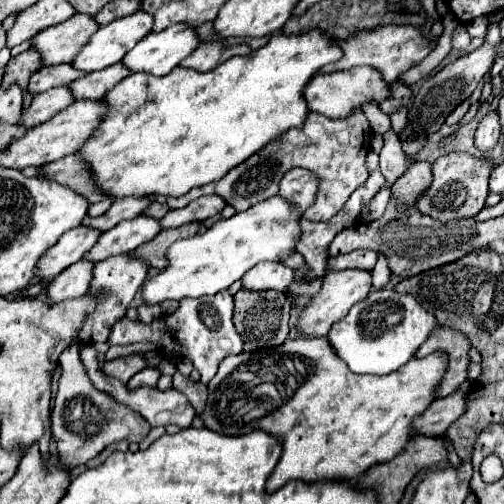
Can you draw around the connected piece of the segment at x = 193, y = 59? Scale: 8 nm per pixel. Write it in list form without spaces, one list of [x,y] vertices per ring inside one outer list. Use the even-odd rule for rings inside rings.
[[[201,43],[191,55],[187,55],[187,59],[183,59],[183,63],[179,63],[179,67],[207,73],[235,55],[249,55],[249,53],[251,47],[245,43],[233,47],[223,47],[223,43]]]

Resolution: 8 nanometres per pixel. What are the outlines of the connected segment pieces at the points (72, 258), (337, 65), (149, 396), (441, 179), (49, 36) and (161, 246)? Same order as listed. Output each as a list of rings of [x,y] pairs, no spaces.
[[[75,227],[61,235],[61,239],[55,243],[55,247],[49,247],[45,251],[43,259],[39,261],[37,267],[37,277],[39,279],[53,279],[59,275],[63,269],[69,265],[77,263],[99,239],[99,231],[87,229],[87,227]]]
[[[387,25],[387,27],[377,27],[371,31],[359,31],[355,35],[349,35],[347,39],[335,39],[335,43],[341,47],[343,57],[327,67],[323,67],[323,73],[333,73],[333,71],[345,71],[357,65],[367,65],[377,69],[383,79],[387,79],[387,83],[397,81],[397,75],[407,71],[409,67],[413,67],[415,63],[423,61],[431,49],[429,49],[429,41],[427,37],[421,35],[419,29],[411,27],[411,25]]]
[[[83,345],[81,347],[81,363],[85,365],[87,375],[89,375],[91,383],[97,387],[97,391],[103,391],[105,395],[111,395],[115,401],[123,403],[125,407],[131,407],[133,411],[143,415],[151,427],[159,427],[159,425],[165,427],[165,425],[171,425],[171,423],[179,425],[179,427],[189,427],[191,425],[191,421],[195,417],[195,409],[191,407],[191,403],[185,399],[185,395],[181,391],[175,391],[175,389],[161,391],[157,387],[137,387],[137,389],[125,387],[125,383],[119,383],[119,379],[111,379],[101,371],[99,361],[97,361],[97,351],[95,351],[93,345]]]
[[[449,153],[439,157],[433,165],[433,183],[431,187],[417,199],[415,207],[423,215],[429,215],[441,223],[449,223],[453,219],[469,219],[475,217],[487,199],[487,179],[491,175],[491,165],[485,157],[473,157],[469,153]]]
[[[75,13],[71,19],[47,27],[31,39],[31,49],[41,55],[41,65],[61,65],[71,63],[71,59],[79,53],[83,43],[99,29],[99,25],[89,17]]]
[[[189,223],[189,225],[177,227],[177,229],[161,231],[155,239],[143,243],[143,247],[135,249],[131,255],[137,257],[137,259],[147,261],[149,267],[153,267],[153,269],[163,269],[163,267],[167,267],[167,259],[165,259],[165,251],[167,251],[167,247],[169,247],[171,243],[179,241],[179,239],[187,239],[187,237],[197,235],[199,225],[201,225],[201,223]]]

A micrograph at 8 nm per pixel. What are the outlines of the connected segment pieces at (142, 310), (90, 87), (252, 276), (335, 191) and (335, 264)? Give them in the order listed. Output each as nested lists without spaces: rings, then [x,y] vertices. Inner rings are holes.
[[[142,304],[137,308],[137,311],[139,320],[143,323],[150,323],[163,315],[163,311],[160,305],[150,306]]]
[[[115,63],[115,65],[107,67],[107,69],[93,71],[93,73],[87,73],[83,77],[79,77],[69,87],[71,87],[71,93],[73,93],[75,101],[81,101],[81,99],[97,101],[109,89],[113,89],[119,81],[123,81],[127,75],[129,75],[129,71],[121,63]]]
[[[257,263],[251,271],[243,275],[243,287],[253,291],[285,291],[289,283],[293,283],[293,269],[281,263]]]
[[[353,111],[351,115],[347,115],[347,119],[327,119],[325,115],[309,113],[301,129],[285,131],[283,135],[279,135],[279,139],[267,143],[267,147],[259,149],[255,155],[233,167],[219,181],[191,189],[183,197],[169,197],[167,205],[171,209],[181,209],[201,195],[215,193],[221,195],[239,213],[253,207],[255,203],[279,195],[279,179],[283,177],[283,173],[287,173],[293,167],[303,167],[313,171],[321,179],[315,202],[311,206],[311,213],[307,213],[307,219],[314,222],[329,221],[333,215],[337,215],[337,211],[341,211],[349,195],[369,177],[369,171],[365,167],[369,141],[371,141],[371,127],[363,111]],[[321,209],[325,209],[325,215],[313,215],[315,211]]]
[[[357,249],[345,255],[337,255],[329,259],[329,267],[331,269],[365,269],[365,271],[373,271],[375,263],[377,263],[379,253],[377,251],[369,251],[369,249]]]

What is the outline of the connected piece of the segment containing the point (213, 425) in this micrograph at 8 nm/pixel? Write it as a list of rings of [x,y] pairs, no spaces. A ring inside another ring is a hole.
[[[325,337],[321,339],[287,339],[283,345],[279,347],[271,347],[271,349],[261,349],[255,353],[239,353],[239,355],[229,355],[221,361],[217,375],[209,381],[209,397],[207,397],[207,407],[203,409],[203,423],[207,429],[221,433],[221,435],[247,435],[251,429],[261,429],[261,431],[269,431],[269,435],[275,435],[283,447],[283,453],[279,457],[277,467],[273,469],[273,473],[269,475],[267,483],[265,483],[265,491],[271,493],[279,487],[283,487],[287,481],[303,481],[303,483],[315,483],[315,481],[355,481],[359,479],[359,475],[363,475],[369,467],[377,465],[377,463],[385,463],[391,461],[399,451],[405,449],[405,445],[415,437],[411,433],[411,421],[421,415],[429,403],[433,401],[433,393],[435,393],[435,385],[441,381],[443,373],[445,373],[445,365],[447,365],[447,357],[437,351],[431,353],[423,359],[411,359],[411,363],[407,363],[407,367],[401,367],[399,371],[393,371],[389,375],[355,375],[351,373],[345,363],[335,355],[335,351],[331,349],[331,345],[327,343]]]

